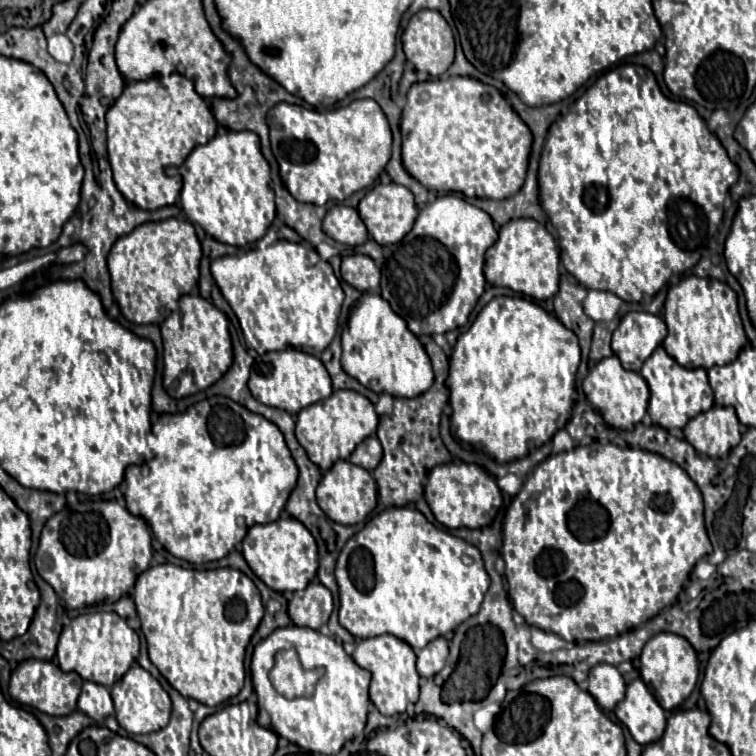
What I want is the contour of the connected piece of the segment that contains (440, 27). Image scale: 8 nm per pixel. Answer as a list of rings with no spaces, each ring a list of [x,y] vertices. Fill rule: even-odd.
[[[420,10],[410,18],[406,30],[402,32],[402,48],[404,48],[406,60],[418,72],[426,72],[430,76],[442,76],[454,60],[454,34],[440,12]]]

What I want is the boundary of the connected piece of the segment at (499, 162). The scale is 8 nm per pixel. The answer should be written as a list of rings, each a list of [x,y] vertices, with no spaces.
[[[450,76],[414,84],[408,90],[400,132],[402,164],[428,190],[502,200],[524,184],[532,132],[504,96],[480,80]]]

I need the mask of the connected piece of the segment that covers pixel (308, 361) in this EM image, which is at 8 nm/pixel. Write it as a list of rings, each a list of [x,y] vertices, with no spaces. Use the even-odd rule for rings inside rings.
[[[294,348],[282,352],[266,352],[264,356],[260,356],[252,366],[248,388],[258,402],[286,410],[292,416],[332,394],[332,382],[328,378],[328,370],[324,370],[324,364],[316,356],[304,354]]]

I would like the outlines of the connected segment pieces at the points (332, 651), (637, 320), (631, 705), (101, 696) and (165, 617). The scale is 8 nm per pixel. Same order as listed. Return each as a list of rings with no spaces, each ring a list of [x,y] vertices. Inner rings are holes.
[[[286,626],[274,630],[254,648],[250,670],[254,680],[254,692],[258,696],[258,708],[270,716],[270,728],[276,730],[276,734],[280,734],[288,742],[300,746],[302,750],[312,754],[338,754],[344,742],[356,738],[364,730],[370,704],[368,698],[370,674],[364,668],[356,666],[356,662],[344,652],[344,648],[330,636],[324,636],[320,630],[300,628],[300,626]],[[288,648],[294,648],[298,652],[300,664],[304,668],[326,670],[314,694],[306,700],[284,698],[274,690],[268,678],[268,672],[274,666],[274,654],[278,650],[288,650]]]
[[[628,312],[612,334],[612,350],[626,370],[638,372],[644,360],[662,346],[666,324],[662,316],[648,312]]]
[[[640,678],[628,684],[626,698],[616,706],[614,714],[640,746],[658,742],[664,734],[666,712],[654,700],[644,682],[640,682]]]
[[[84,682],[82,694],[78,698],[78,710],[96,722],[112,716],[110,690],[106,686],[100,686],[94,682]]]
[[[160,564],[140,574],[138,582],[134,585],[133,599],[142,624],[142,632],[148,642],[148,656],[172,688],[176,688],[184,698],[194,698],[206,706],[218,706],[240,692],[246,674],[246,646],[264,614],[264,606],[256,586],[242,572],[232,568],[186,570],[174,564]],[[236,596],[244,602],[246,614],[242,620],[228,620],[226,604]]]

